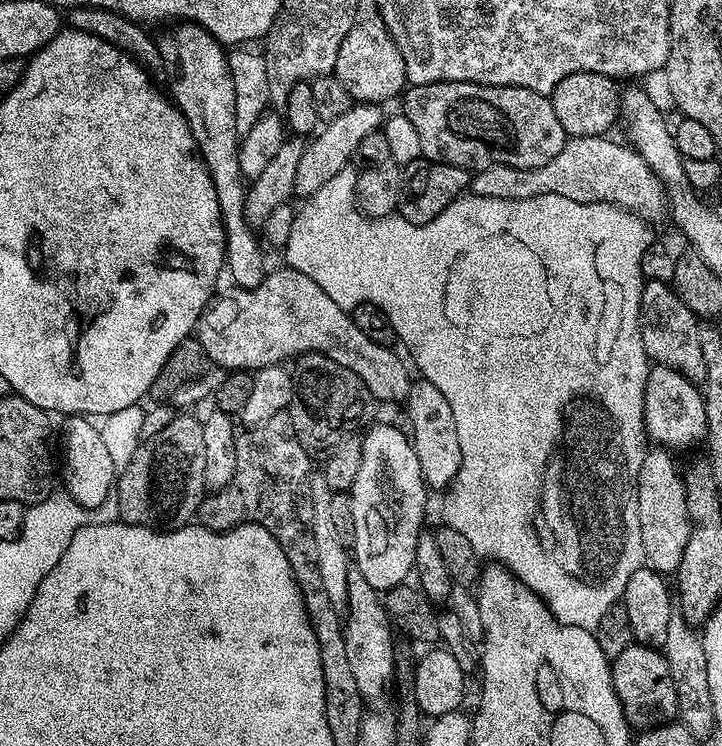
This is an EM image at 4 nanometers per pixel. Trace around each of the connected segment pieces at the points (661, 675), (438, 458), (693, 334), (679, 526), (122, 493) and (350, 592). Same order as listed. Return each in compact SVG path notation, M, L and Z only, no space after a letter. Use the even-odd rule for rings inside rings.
M633 643L618 658L611 661L614 690L622 702L629 725L636 730L655 728L656 725L677 719L674 678L670 678L670 666L663 651Z
M420 378L412 382L406 399L408 424L412 427L410 439L418 454L418 466L422 468L425 485L429 489L447 489L460 469L458 426L454 426L454 414L450 414L450 402L446 402L438 386Z
M645 283L640 295L640 333L642 346L653 365L677 368L687 380L702 382L706 378L706 362L702 358L701 327L701 321L682 302L671 283Z
M652 446L644 453L638 474L638 530L642 530L642 550L647 567L661 574L675 573L682 562L682 550L690 538L692 523L688 517L683 479L665 447Z
M192 414L173 415L166 427L137 447L134 458L123 465L114 484L114 500L120 507L119 519L153 530L183 528L195 517L206 495L202 469L206 445L202 423ZM124 472L124 473L122 473Z
M355 568L349 569L347 574L347 596L348 616L346 612L344 624L346 656L359 692L363 694L365 701L372 702L385 692L395 673L396 646L392 636L394 628L377 589L370 586L362 572Z

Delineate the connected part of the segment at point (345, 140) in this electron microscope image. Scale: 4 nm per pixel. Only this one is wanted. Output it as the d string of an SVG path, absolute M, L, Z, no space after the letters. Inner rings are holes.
M356 102L350 110L346 110L346 114L327 121L304 145L304 153L295 172L293 193L300 198L312 196L325 182L330 182L330 178L334 178L338 170L349 167L353 163L352 156L354 160L359 153L362 138L366 138L366 134L377 131L383 125L386 119L384 110L378 104Z

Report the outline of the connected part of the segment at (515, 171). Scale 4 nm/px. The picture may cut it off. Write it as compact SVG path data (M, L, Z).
M574 136L565 139L562 150L546 162L546 166L537 168L515 168L505 164L495 164L479 169L471 177L470 192L474 196L486 198L502 198L503 200L521 200L522 198L538 198L542 194L558 194L562 198L570 198L579 204L617 204L620 208L626 208L635 212L645 221L653 222L666 212L666 193L663 184L655 172L646 166L646 162L627 143L619 144L616 140L608 140L603 136Z

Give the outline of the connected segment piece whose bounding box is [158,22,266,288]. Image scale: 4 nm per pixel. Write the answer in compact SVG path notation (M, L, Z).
M187 22L177 23L158 40L164 76L172 91L171 103L179 108L194 134L196 148L214 182L218 196L220 217L224 223L224 259L226 272L232 275L231 283L238 288L256 288L264 280L265 249L256 242L253 225L244 213L246 179L239 169L240 140L234 122L234 78L230 78L228 52L225 45L216 41L202 26Z

